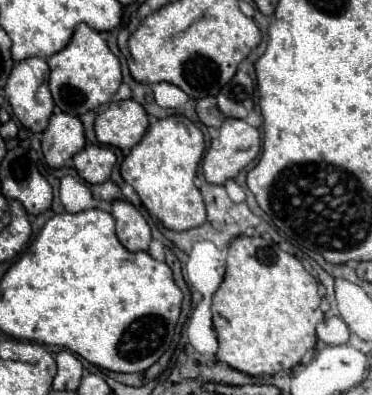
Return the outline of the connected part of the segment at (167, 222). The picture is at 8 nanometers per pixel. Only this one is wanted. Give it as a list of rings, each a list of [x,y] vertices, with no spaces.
[[[171,115],[155,121],[139,145],[121,163],[121,177],[141,197],[151,217],[157,217],[163,227],[173,231],[187,231],[205,221],[205,203],[193,179],[206,145],[204,135],[187,117]]]

